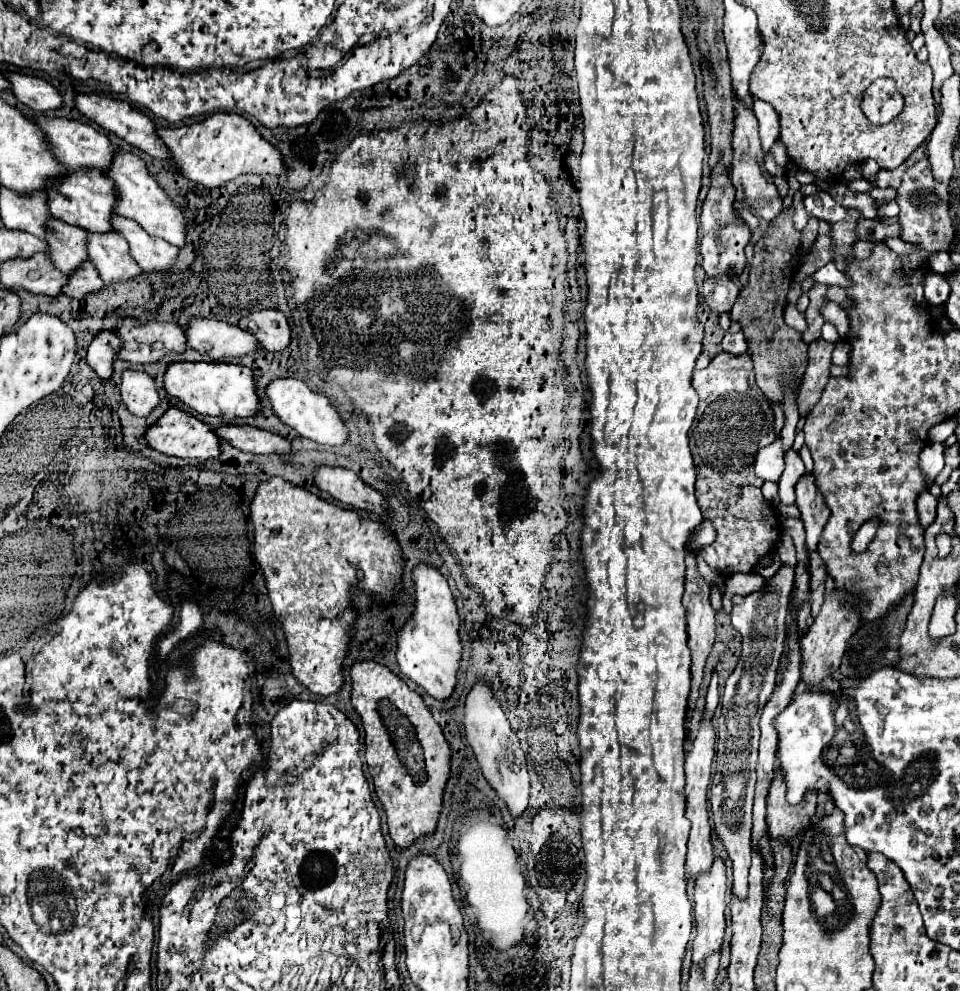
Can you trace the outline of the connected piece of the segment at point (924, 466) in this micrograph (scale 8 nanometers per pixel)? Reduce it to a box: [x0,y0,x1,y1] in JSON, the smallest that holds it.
[920,443,944,487]

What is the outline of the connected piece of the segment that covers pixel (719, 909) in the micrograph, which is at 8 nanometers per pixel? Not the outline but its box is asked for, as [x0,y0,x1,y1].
[694,857,726,965]

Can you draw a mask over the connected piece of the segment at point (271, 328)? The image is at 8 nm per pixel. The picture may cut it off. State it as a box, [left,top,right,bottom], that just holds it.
[238,309,290,351]

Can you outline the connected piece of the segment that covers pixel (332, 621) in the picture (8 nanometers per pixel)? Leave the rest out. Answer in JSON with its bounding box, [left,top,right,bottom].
[250,477,404,695]

